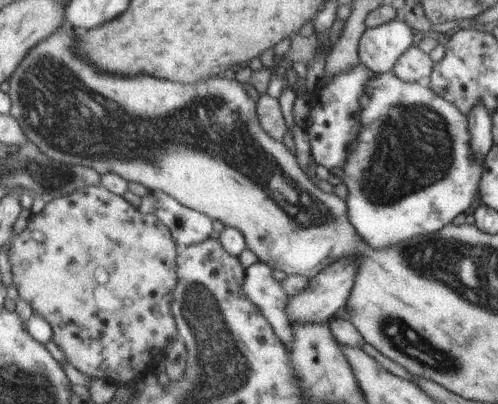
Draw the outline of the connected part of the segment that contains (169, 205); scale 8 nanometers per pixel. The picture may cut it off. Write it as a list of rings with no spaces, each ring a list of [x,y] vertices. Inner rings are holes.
[[[150,191],[143,200],[143,213],[157,215],[170,229],[180,249],[212,238],[215,220],[198,210],[183,206],[167,192]]]

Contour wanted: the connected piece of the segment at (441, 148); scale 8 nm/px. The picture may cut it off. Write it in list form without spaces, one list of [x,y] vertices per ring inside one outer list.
[[[387,71],[373,74],[359,98],[359,106],[359,134],[343,166],[342,182],[348,190],[351,228],[365,244],[371,248],[390,248],[405,240],[411,242],[433,235],[457,214],[469,210],[474,196],[478,195],[482,160],[475,162],[467,117],[454,104],[443,100],[427,83],[407,83]]]

